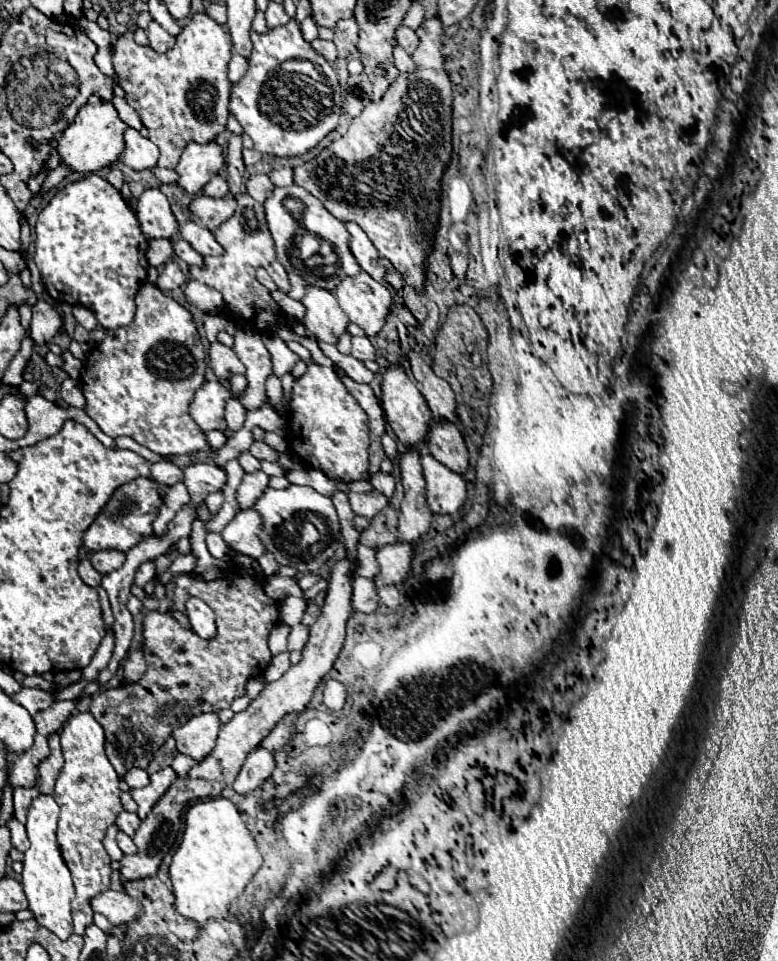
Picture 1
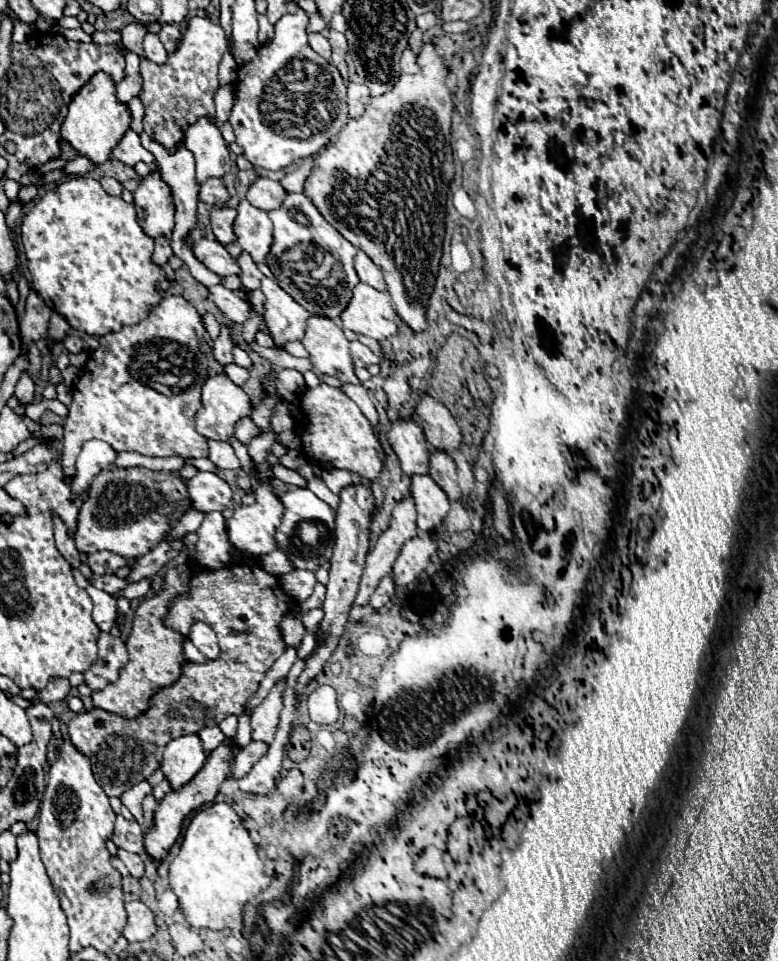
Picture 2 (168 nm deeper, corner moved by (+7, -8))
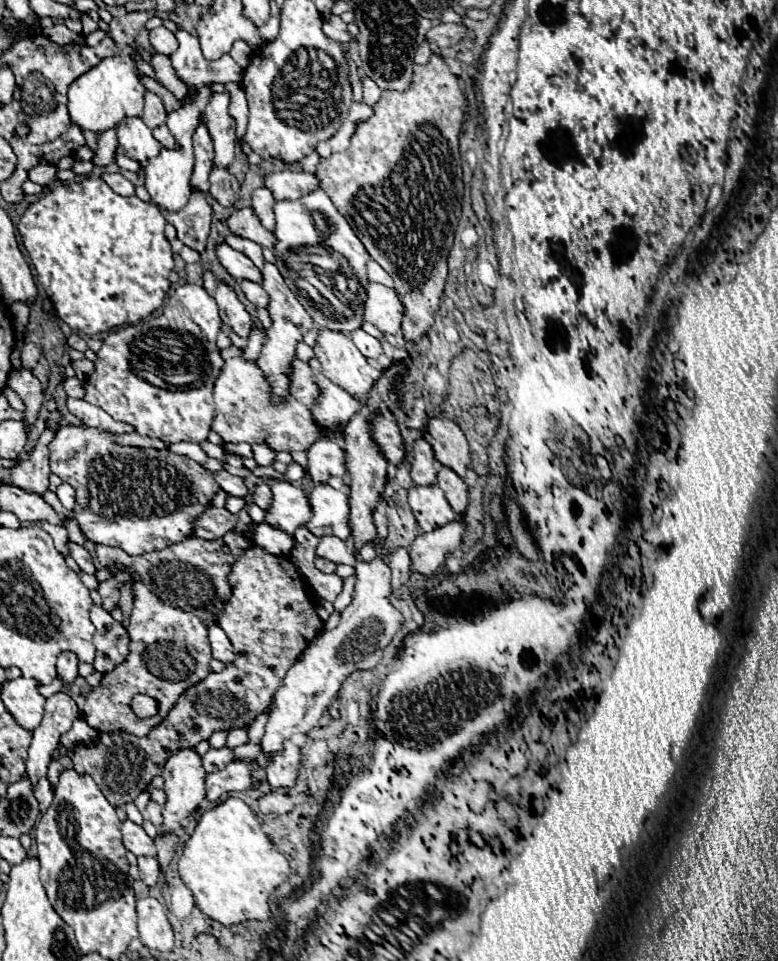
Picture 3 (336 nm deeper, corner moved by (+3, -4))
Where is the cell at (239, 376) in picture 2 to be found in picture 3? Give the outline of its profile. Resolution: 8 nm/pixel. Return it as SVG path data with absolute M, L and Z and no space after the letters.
M253 325L247 341L249 341L249 345L247 345L247 349L245 349L245 359L257 359L259 353L261 353L261 347L263 347L265 341L267 341L267 331Z

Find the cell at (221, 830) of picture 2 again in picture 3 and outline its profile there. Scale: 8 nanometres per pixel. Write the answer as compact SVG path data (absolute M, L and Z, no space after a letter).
M229 797L203 813L179 859L179 875L193 891L197 907L223 925L239 925L251 919L271 919L273 913L269 907L269 897L281 883L287 881L289 873L289 861L275 849L267 833L261 829L259 817L239 797Z

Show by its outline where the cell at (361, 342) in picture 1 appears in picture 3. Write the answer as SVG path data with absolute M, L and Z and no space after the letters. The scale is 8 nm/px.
M363 329L359 331L353 331L351 333L351 339L353 343L357 345L357 349L365 355L365 357L371 357L371 359L379 359L383 355L383 349L381 349L381 341L371 337L369 333L365 333Z

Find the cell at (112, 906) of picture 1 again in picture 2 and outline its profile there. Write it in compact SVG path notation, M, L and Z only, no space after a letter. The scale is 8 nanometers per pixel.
M141 901L125 903L127 925L123 927L123 937L127 941L145 941L155 933L155 921L151 909Z

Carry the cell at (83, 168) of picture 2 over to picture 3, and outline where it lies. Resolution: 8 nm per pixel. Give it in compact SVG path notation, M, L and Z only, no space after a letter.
M115 129L103 131L103 133L99 135L99 147L97 147L97 151L95 151L93 163L101 165L101 167L113 163L115 149L117 149L117 131L115 131Z

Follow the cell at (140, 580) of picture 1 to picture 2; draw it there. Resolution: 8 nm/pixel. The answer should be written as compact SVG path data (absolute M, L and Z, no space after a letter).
M95 575L93 577L93 581L91 581L97 589L103 589L103 591L107 591L107 593L119 593L119 591L123 591L127 585L129 585L129 581L127 579L121 579L121 577L117 577L117 575Z

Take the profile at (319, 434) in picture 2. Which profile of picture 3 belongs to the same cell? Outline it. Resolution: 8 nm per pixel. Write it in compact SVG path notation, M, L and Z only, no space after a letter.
M375 415L371 427L373 427L373 439L377 439L377 445L381 447L385 459L389 463L399 465L405 459L405 443L397 423L385 419L383 415Z

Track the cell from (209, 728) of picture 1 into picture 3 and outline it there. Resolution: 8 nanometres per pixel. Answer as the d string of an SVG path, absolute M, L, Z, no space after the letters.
M181 749L175 755L171 755L163 769L163 791L167 795L167 801L163 805L163 827L165 833L175 833L183 827L183 821L197 809L197 805L205 799L205 769L201 765L201 757L195 749Z

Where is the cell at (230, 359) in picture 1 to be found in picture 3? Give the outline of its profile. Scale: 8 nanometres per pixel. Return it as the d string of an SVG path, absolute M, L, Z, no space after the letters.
M217 281L217 289L215 289L215 299L221 311L221 319L227 327L233 327L241 337L247 339L249 331L251 331L251 315L247 313L245 305L239 301L237 293L233 291L231 285Z

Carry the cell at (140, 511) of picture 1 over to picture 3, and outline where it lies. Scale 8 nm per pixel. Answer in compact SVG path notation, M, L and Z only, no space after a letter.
M83 423L61 427L61 431L57 431L57 439L53 439L51 451L51 473L59 475L77 493L73 517L79 521L83 535L93 543L119 547L129 555L143 555L187 539L193 533L199 515L211 505L215 493L219 491L213 473L197 461L169 449L117 445L113 441L113 433Z

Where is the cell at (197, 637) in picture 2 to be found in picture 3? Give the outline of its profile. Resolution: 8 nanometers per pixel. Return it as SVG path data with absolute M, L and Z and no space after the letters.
M219 625L209 627L209 641L211 641L211 649L213 649L215 659L219 659L221 663L231 663L235 659L231 641L229 641L229 637L225 635L225 631Z

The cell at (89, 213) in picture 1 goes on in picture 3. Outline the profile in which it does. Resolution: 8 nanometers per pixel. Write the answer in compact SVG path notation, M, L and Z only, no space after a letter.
M97 175L67 185L57 181L51 191L27 207L19 221L23 245L37 271L39 283L57 311L57 317L71 329L87 335L137 323L163 305L171 287L167 277L173 271L173 251L163 227L165 219L153 203L145 203L139 197L121 197Z

